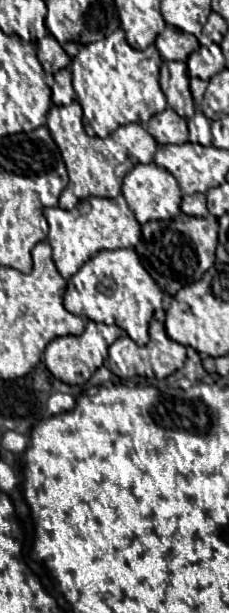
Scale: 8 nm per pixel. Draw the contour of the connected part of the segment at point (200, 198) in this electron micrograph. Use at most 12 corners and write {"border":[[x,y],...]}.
{"border":[[203,193],[185,195],[181,211],[193,217],[207,217]]}

